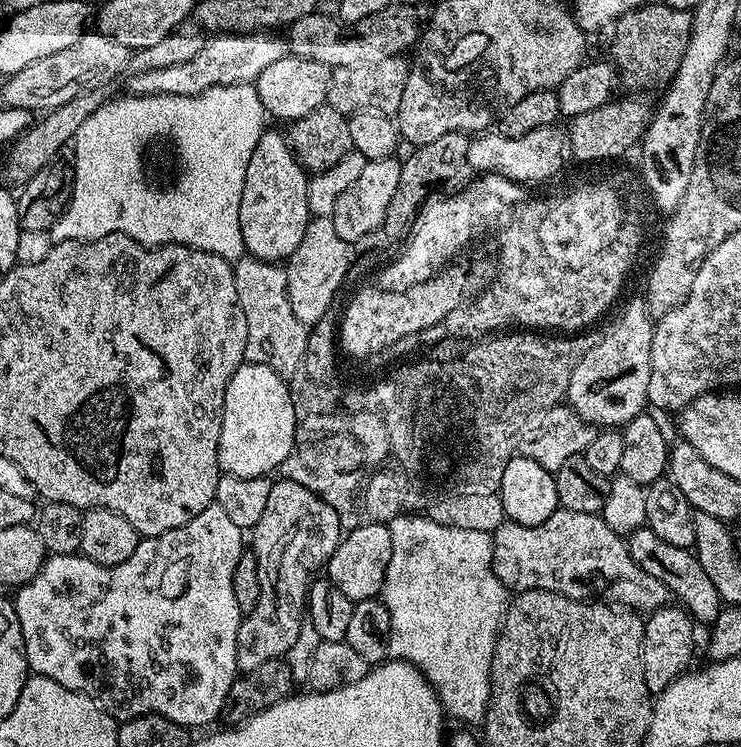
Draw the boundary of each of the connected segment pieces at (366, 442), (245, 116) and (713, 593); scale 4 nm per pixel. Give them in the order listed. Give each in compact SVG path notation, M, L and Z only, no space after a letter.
M332 314L323 316L317 324L311 325L308 333L306 354L302 365L303 375L295 381L297 384L294 384L292 397L292 405L296 415L296 441L292 447L292 453L280 463L279 475L283 479L293 480L306 486L311 492L317 492L334 510L334 514L338 514L340 527L344 530L351 530L358 526L370 526L371 524L387 524L395 516L419 513L421 510L426 510L442 496L499 493L502 470L506 470L506 466L512 461L518 431L526 422L529 414L538 410L553 408L567 397L570 374L574 374L574 367L582 362L586 350L598 346L600 341L601 333L592 331L596 330L588 330L583 334L541 334L539 331L532 330L532 348L528 348L528 356L524 356L524 376L528 376L528 388L520 388L520 330L512 330L507 334L492 334L487 338L473 339L471 342L464 338L441 340L439 344L433 344L427 349L428 356L414 361L413 364L404 364L401 368L394 369L385 380L380 380L377 384L370 385L369 388L347 388L340 381L340 372L336 369L338 320Z
M255 83L219 84L197 96L175 96L174 94L162 94L161 96L126 94L124 96L122 100L109 99L101 104L98 110L94 110L94 114L86 118L86 122L82 122L82 126L78 126L74 137L76 177L72 187L72 197L62 218L54 222L50 233L53 241L97 240L106 238L106 234L121 232L149 248L159 248L161 244L181 244L187 248L209 252L229 262L242 259L246 255L240 225L242 186L246 182L246 166L250 166L250 154L254 154L254 146L258 146L258 138L266 130L266 124L264 124L266 113L256 93Z
M646 526L628 533L626 543L630 550L630 558L634 558L634 562L638 562L642 570L650 574L650 578L658 578L658 582L662 582L662 586L666 586L675 599L677 596L681 600L677 601L697 621L711 622L716 619L721 610L722 601L718 590L714 590L714 582L706 578L706 570L702 570L695 551L670 546L670 542L662 542L662 538L658 538Z

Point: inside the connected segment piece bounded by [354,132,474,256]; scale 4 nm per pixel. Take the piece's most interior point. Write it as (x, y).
(435, 167)

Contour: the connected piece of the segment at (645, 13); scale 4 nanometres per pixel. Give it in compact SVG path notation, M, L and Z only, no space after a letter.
M646 2L640 8L620 17L614 25L616 37L612 40L612 53L610 59L616 65L616 74L621 85L629 88L629 93L644 94L640 92L652 92L655 88L663 89L671 84L676 76L678 66L682 62L682 54L686 54L686 46L690 42L692 33L692 12L674 10L662 2Z

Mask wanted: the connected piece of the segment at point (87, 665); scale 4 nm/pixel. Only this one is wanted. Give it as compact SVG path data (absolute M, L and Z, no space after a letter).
M215 502L198 518L190 518L186 526L178 526L161 536L146 536L140 545L118 566L102 566L98 562L88 560L82 554L49 555L45 559L40 573L33 580L19 585L15 589L14 603L18 622L22 626L22 638L26 650L26 662L29 673L54 678L66 690L81 692L96 701L113 720L123 722L132 720L136 716L165 716L170 722L181 724L186 730L204 728L207 724L220 720L220 711L226 702L226 694L230 694L230 686L236 681L238 669L236 667L236 643L242 613L238 606L238 598L234 598L234 566L238 566L238 558L246 550L245 533L229 518L222 506Z

